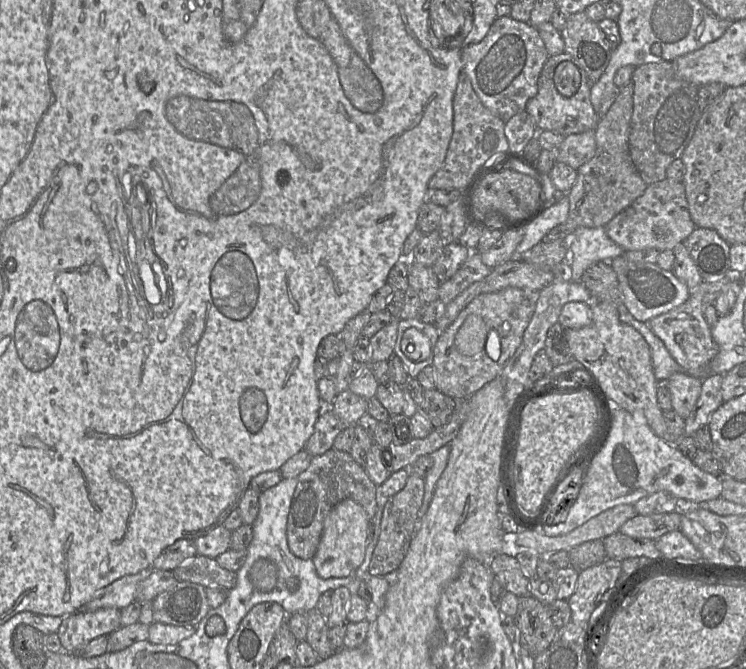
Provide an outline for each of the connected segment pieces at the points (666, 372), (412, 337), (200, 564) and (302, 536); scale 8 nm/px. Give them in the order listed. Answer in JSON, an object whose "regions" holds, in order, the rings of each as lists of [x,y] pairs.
{"regions":[[[[618,303],[617,311],[620,320],[635,328],[646,340],[651,349],[651,359],[656,379],[668,380],[677,372],[684,372],[682,367],[671,356],[663,341],[654,334],[648,323],[637,320],[624,303]]],[[[419,318],[398,320],[394,354],[401,359],[410,378],[417,378],[422,369],[433,364],[440,332],[437,324],[427,324]]],[[[196,555],[172,570],[178,582],[192,582],[203,587],[232,589],[237,581],[236,572],[219,566],[215,558]]],[[[331,448],[325,453],[312,458],[308,468],[298,477],[287,522],[287,541],[291,552],[298,558],[308,560],[315,556],[324,520],[334,506],[345,499],[352,499],[360,504],[372,521],[379,504],[379,488],[369,478],[364,467],[359,465],[349,452]]]]}

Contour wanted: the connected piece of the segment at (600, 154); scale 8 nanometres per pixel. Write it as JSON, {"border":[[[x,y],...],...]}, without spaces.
{"border":[[[633,82],[619,88],[619,93],[608,112],[595,129],[596,151],[594,156],[577,170],[577,178],[567,192],[569,213],[566,221],[552,228],[542,239],[548,243],[569,239],[580,227],[604,227],[618,213],[641,196],[647,184],[636,170],[629,153],[630,122],[633,113]]]}

